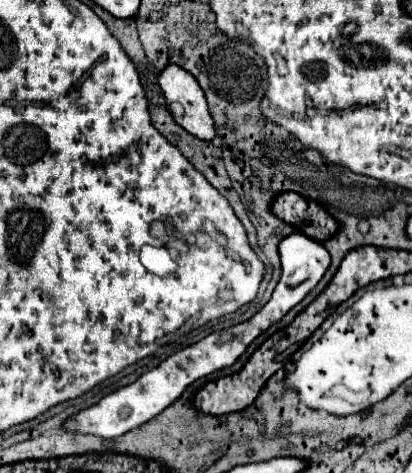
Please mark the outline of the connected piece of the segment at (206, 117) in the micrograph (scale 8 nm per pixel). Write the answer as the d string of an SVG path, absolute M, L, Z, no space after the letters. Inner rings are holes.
M171 64L159 74L159 86L169 104L179 102L185 108L185 116L179 118L177 124L201 140L215 138L215 122L209 114L207 100L201 92L201 86L197 80L193 80L193 76L189 76L189 72Z

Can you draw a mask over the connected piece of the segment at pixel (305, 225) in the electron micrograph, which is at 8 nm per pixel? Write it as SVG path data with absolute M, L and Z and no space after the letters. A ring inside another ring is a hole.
M285 192L275 198L273 212L287 224L293 224L305 236L325 242L339 228L339 222L315 200L309 200L297 192Z

